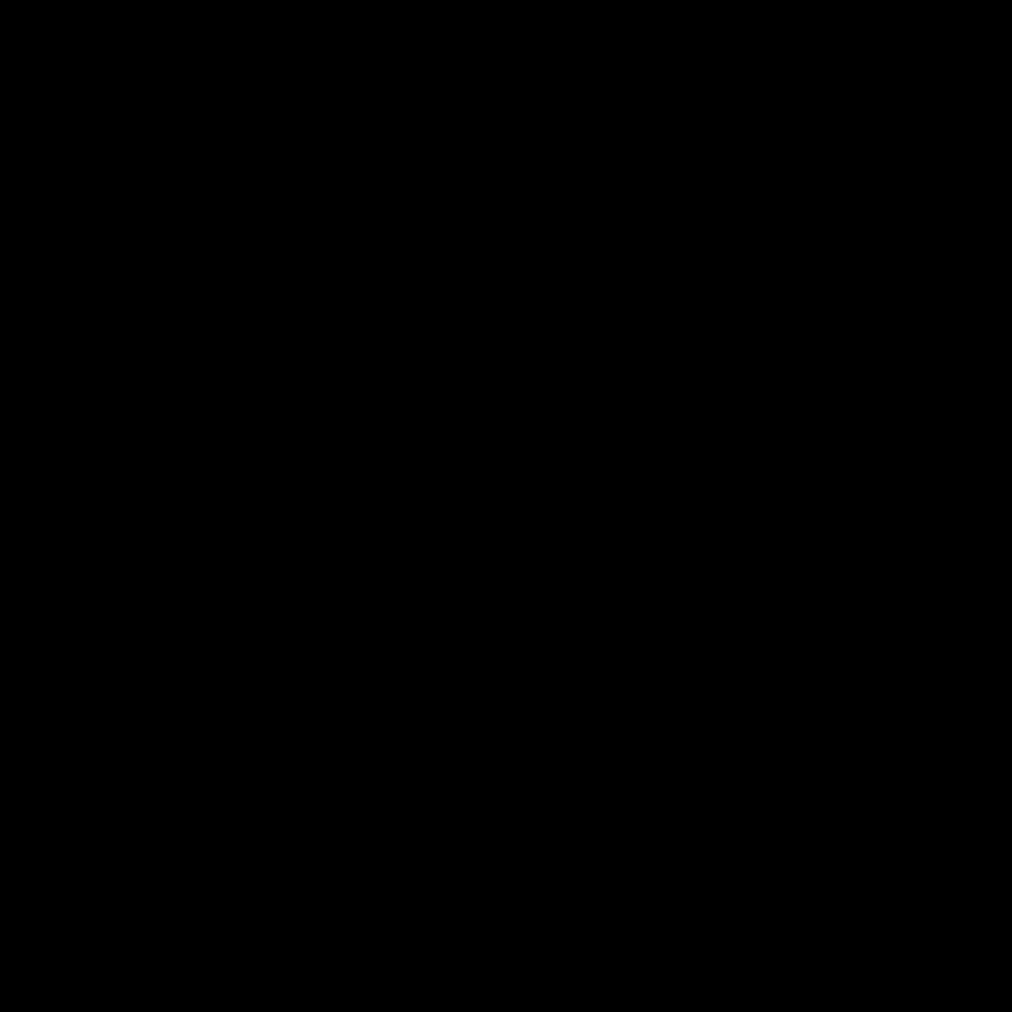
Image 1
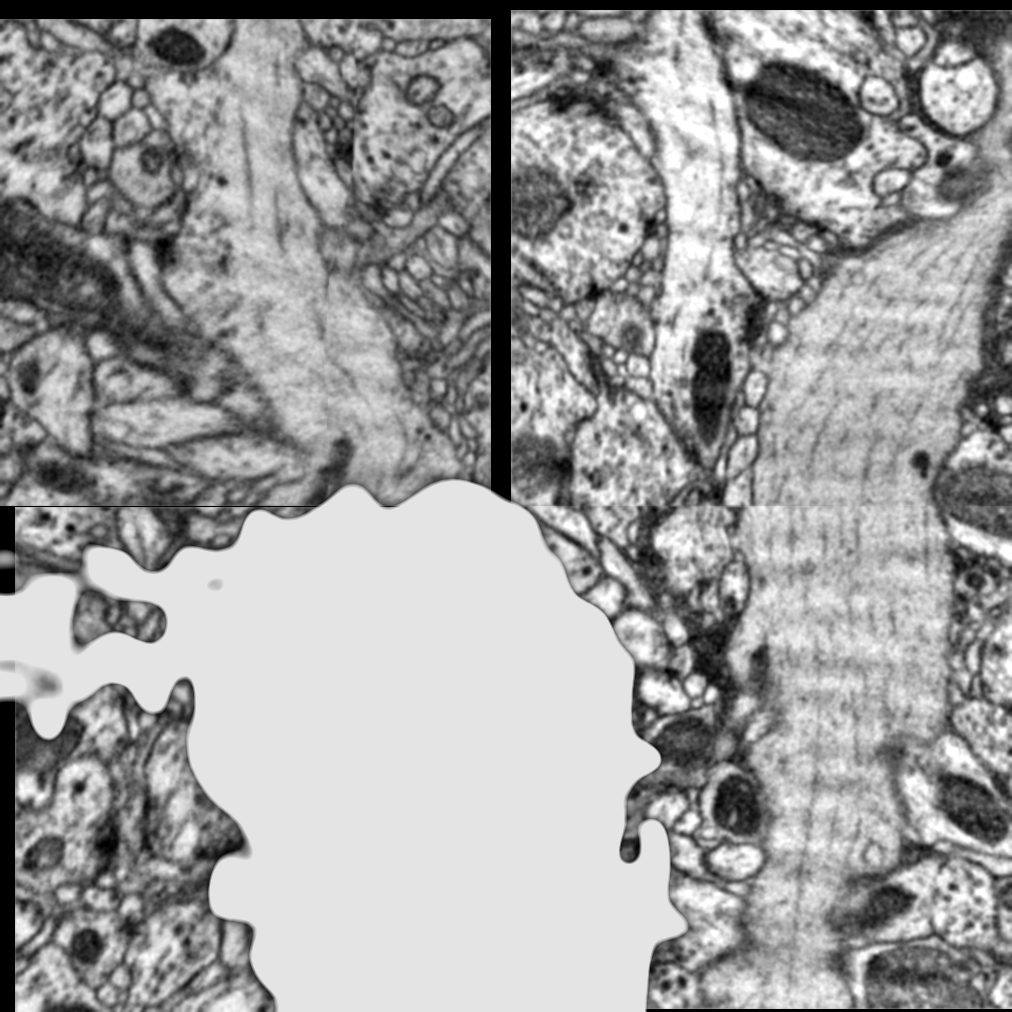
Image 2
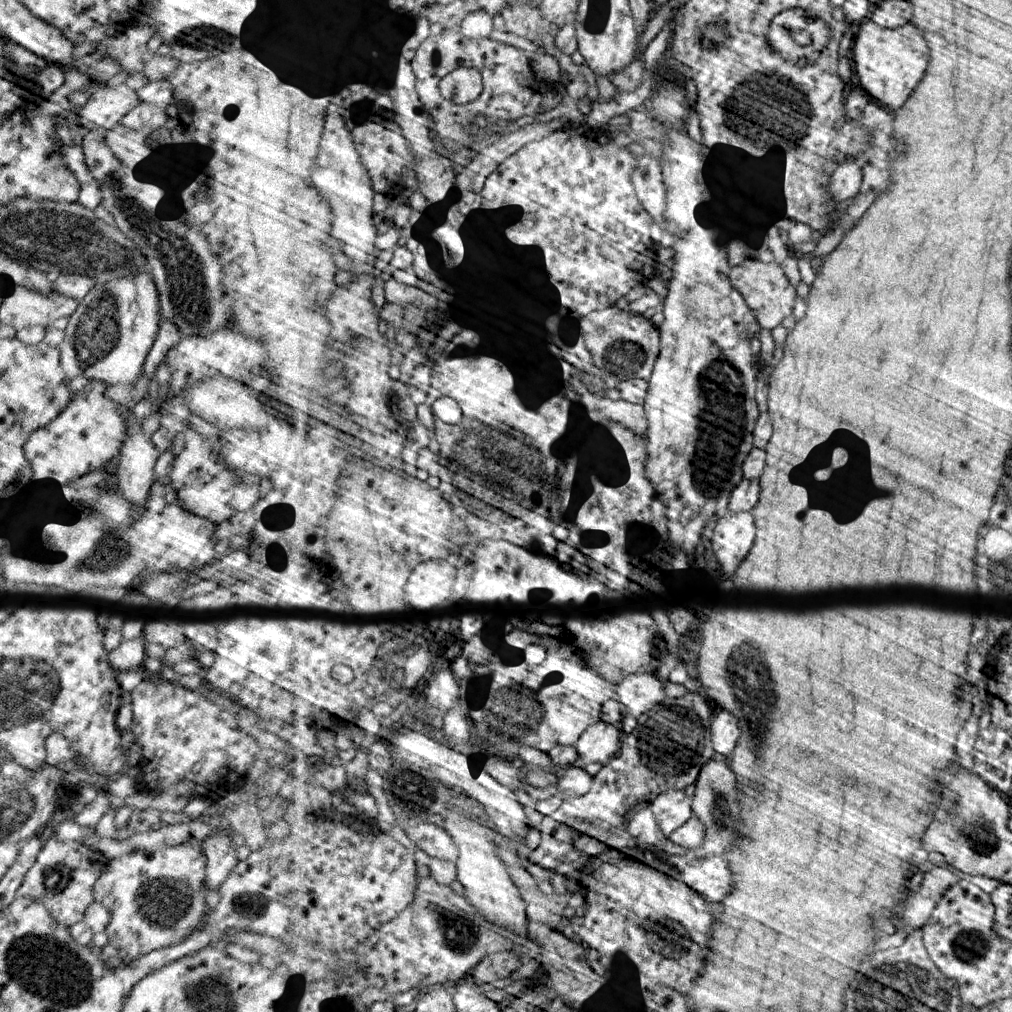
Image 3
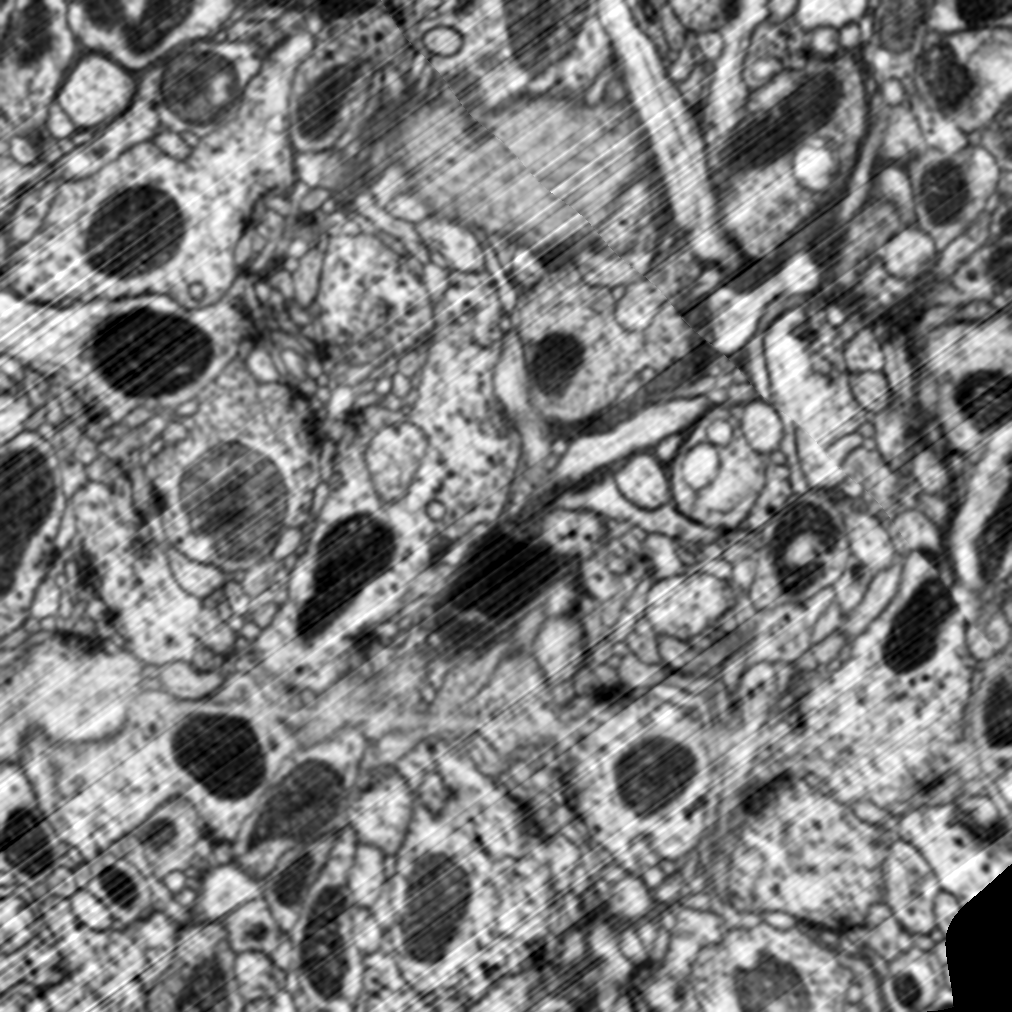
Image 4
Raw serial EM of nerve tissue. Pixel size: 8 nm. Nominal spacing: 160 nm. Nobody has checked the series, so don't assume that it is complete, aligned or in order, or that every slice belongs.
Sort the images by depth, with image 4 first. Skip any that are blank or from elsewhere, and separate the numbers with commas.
4, 2, 3

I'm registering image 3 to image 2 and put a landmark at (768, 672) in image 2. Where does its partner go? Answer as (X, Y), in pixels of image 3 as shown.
(751, 670)

